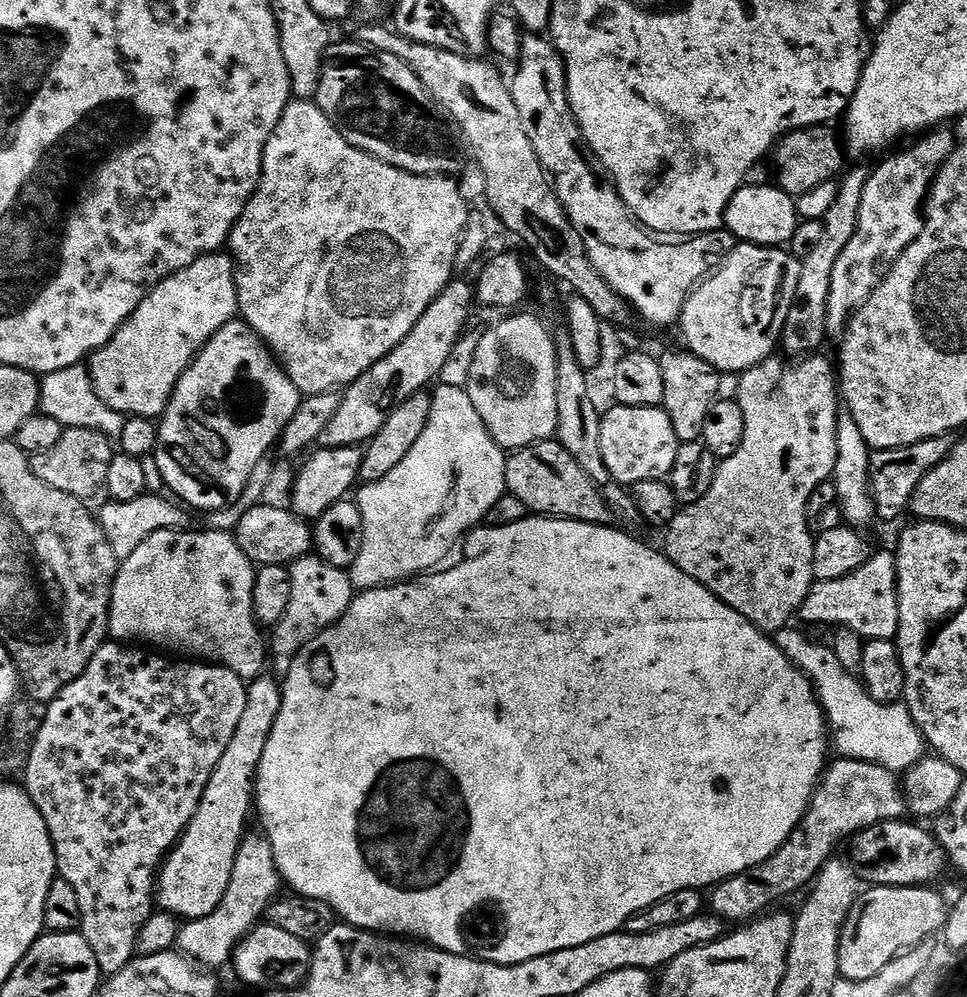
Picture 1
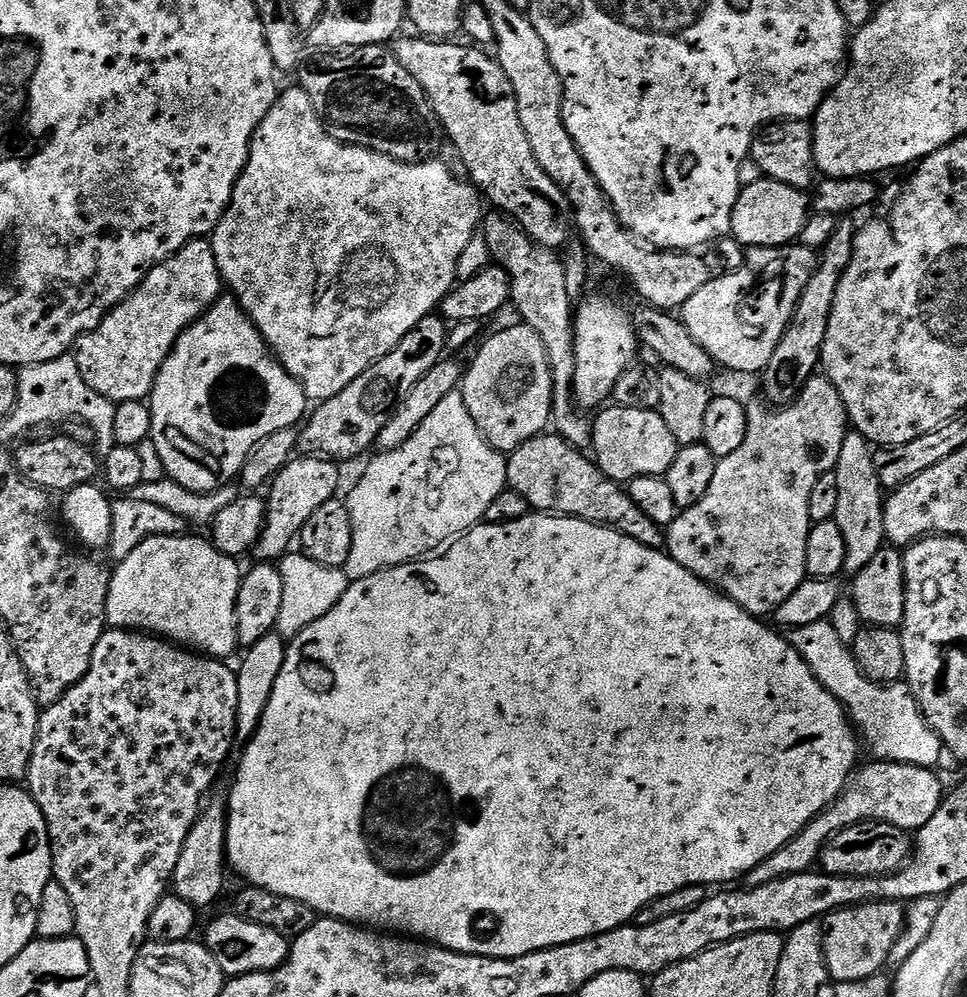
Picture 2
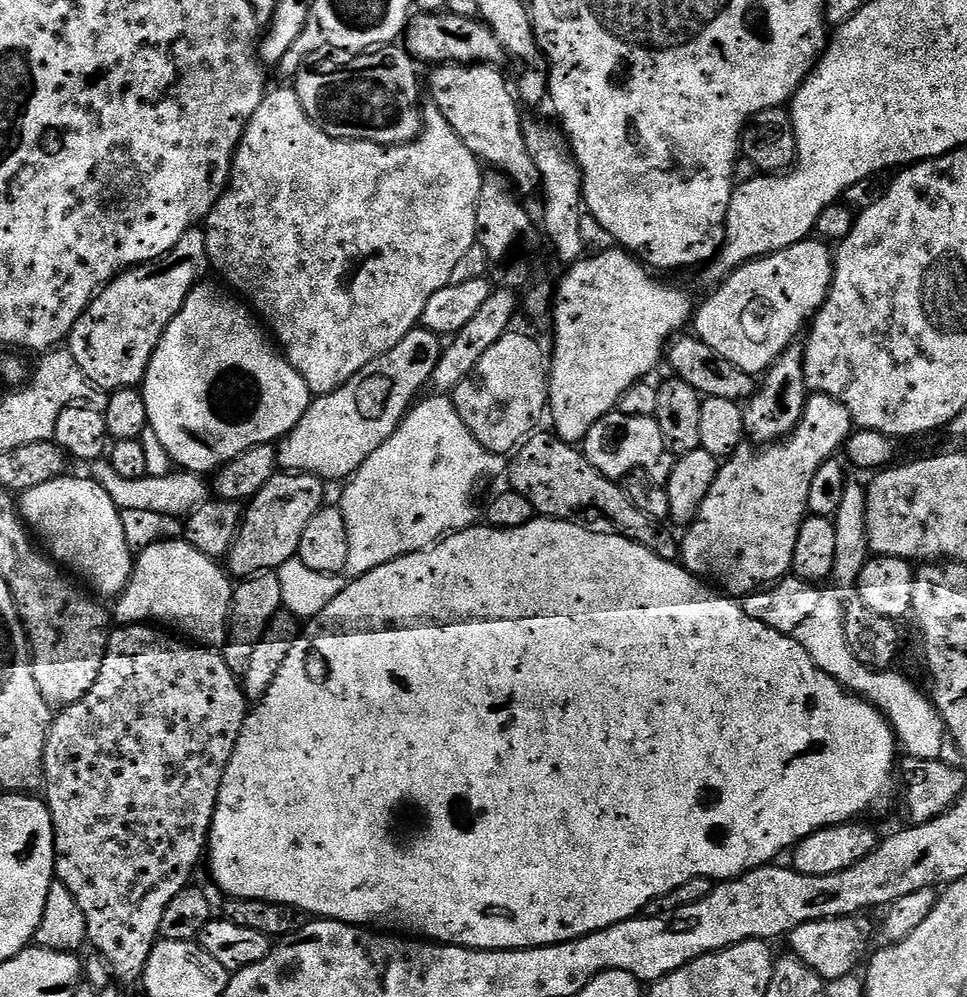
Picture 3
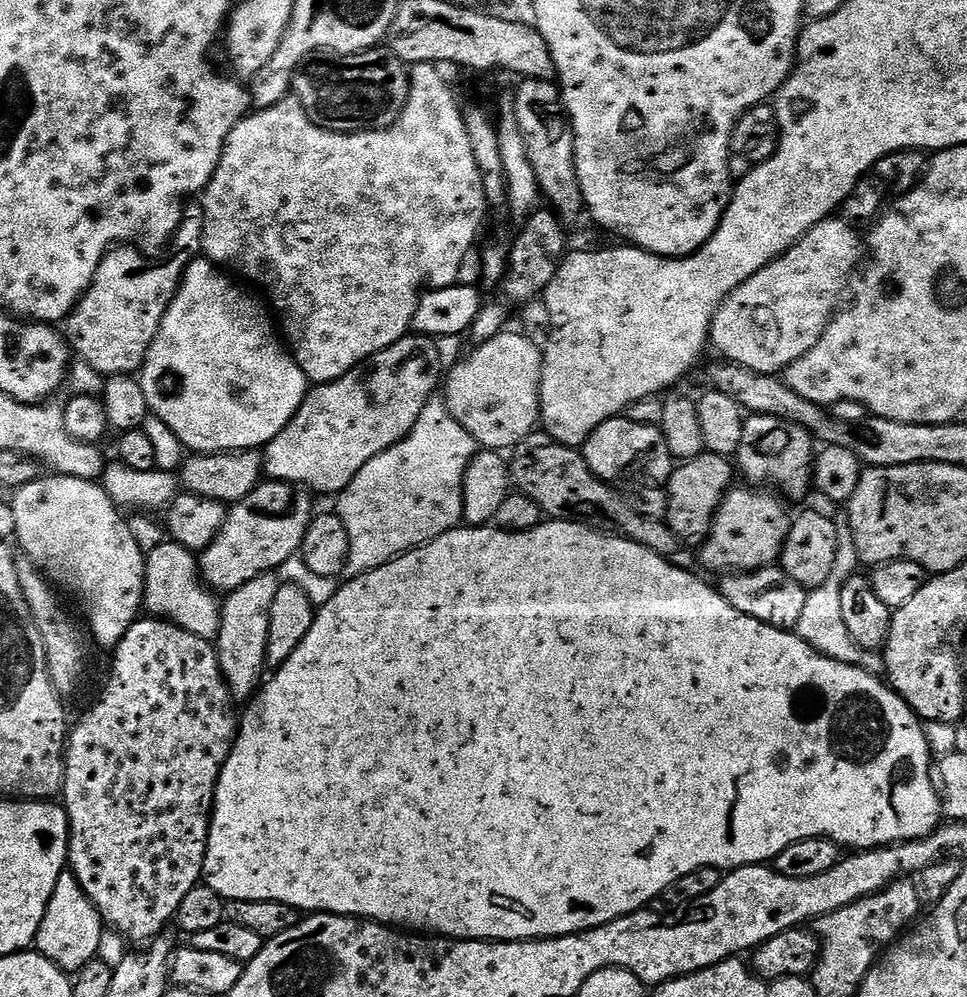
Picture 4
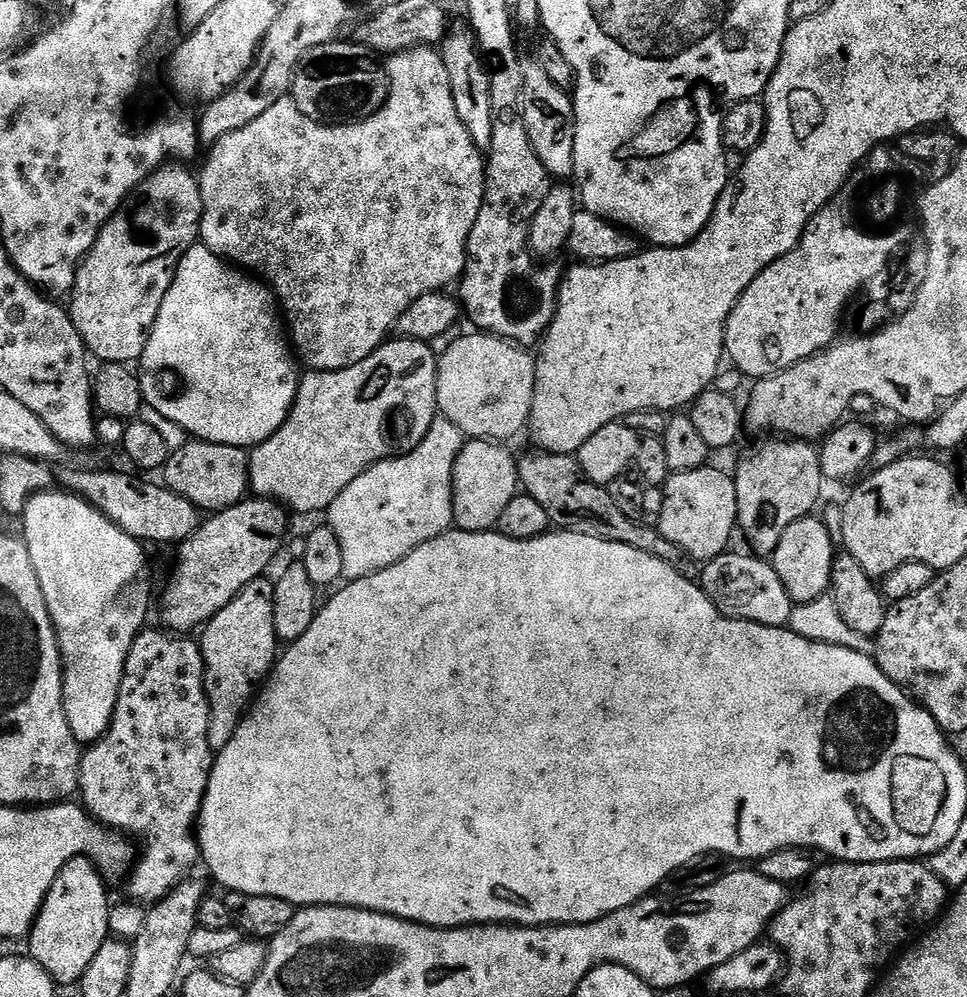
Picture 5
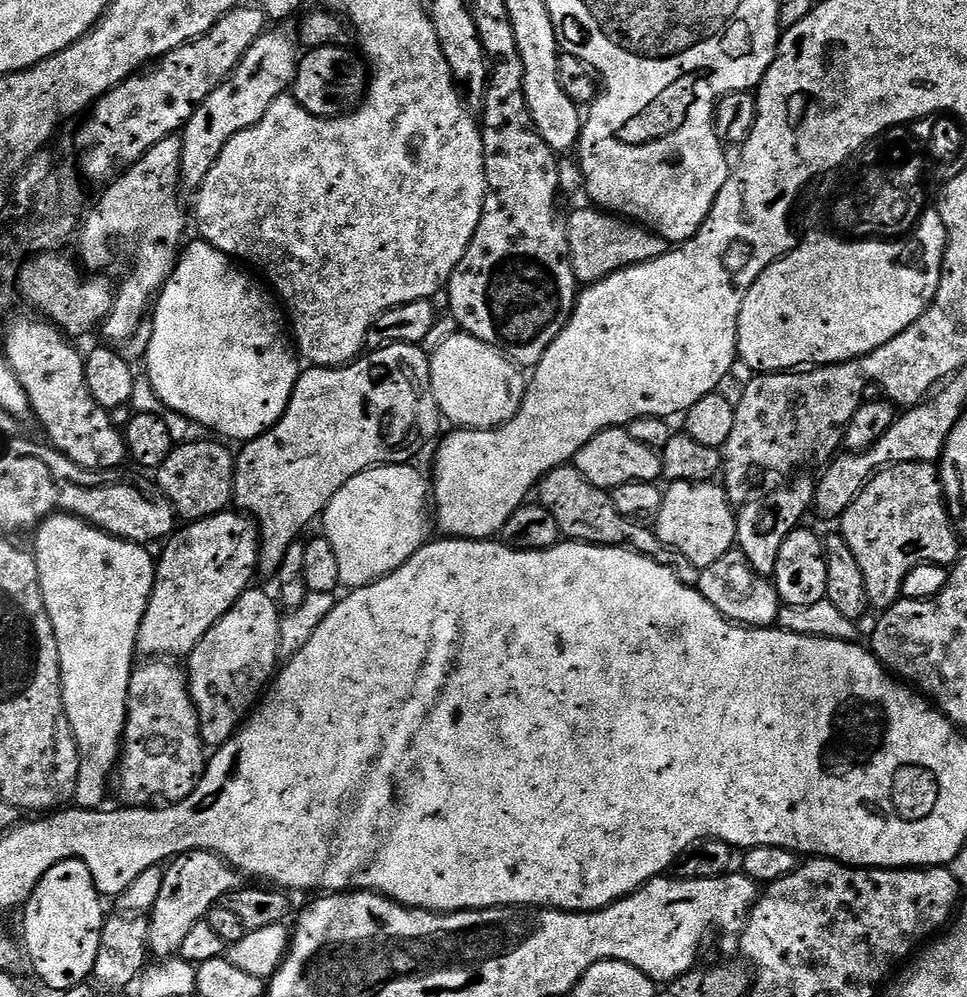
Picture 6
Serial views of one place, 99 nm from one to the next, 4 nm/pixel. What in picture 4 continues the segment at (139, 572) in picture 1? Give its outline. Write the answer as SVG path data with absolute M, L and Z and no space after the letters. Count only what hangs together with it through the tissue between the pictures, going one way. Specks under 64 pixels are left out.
M165 542L153 552L147 553L144 561L144 608L152 618L167 620L169 624L176 624L190 634L198 634L198 638L215 641L220 633L221 601L214 595L213 589L204 583L197 557L175 542Z

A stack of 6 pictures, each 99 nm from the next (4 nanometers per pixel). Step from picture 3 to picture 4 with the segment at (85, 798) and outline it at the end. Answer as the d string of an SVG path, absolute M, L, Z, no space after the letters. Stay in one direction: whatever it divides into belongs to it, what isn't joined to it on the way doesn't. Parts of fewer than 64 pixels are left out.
M140 618L126 630L114 649L112 677L104 684L100 701L71 725L64 749L64 791L62 807L68 816L68 863L74 878L90 898L92 905L100 911L100 918L111 931L119 932L125 940L136 946L144 946L156 939L176 918L182 898L190 894L201 883L204 874L204 859L208 849L208 826L212 818L212 805L216 803L216 787L220 770L232 752L232 741L238 731L238 712L235 712L232 694L220 674L220 663L216 657L213 641L198 638L176 624L159 618Z

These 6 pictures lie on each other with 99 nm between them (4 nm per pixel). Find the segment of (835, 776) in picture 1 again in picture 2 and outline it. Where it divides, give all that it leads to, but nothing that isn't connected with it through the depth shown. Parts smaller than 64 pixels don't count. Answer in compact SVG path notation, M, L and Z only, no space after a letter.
M873 759L872 764L857 767L856 771L844 783L844 789L830 807L819 812L805 828L782 850L774 850L770 858L758 862L754 870L750 870L746 877L749 888L766 886L766 882L781 880L783 876L797 876L803 872L811 872L817 867L820 851L831 836L846 830L855 824L864 824L868 820L877 820L889 824L909 834L919 832L934 814L938 814L938 806L944 800L946 787L935 775L931 768L899 764L889 760Z

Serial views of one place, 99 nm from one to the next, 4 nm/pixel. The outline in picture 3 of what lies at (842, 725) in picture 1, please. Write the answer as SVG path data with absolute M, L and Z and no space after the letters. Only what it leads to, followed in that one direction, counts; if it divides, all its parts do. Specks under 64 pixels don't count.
M821 591L818 606L811 612L810 618L806 618L802 626L798 626L794 634L798 646L802 646L802 650L810 654L818 670L830 674L830 678L834 678L847 692L852 692L874 705L888 719L888 725L895 732L899 747L903 751L905 748L911 759L941 759L945 755L943 752L946 729L935 703L925 693L924 697L919 686L911 684L902 673L896 672L897 670L879 672L858 662L854 650L850 650L850 642L846 642L845 601L840 601L839 591L831 591Z

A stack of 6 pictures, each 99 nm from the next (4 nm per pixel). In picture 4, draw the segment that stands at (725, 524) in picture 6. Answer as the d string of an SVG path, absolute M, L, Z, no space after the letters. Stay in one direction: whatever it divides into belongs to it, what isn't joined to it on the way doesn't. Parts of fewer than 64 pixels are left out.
M706 450L693 460L683 461L677 468L680 469L666 481L668 490L666 522L672 527L674 534L678 534L680 540L703 542L712 533L712 523L716 520L716 511L720 509L724 495L733 487L733 465L730 463L729 457L719 456Z

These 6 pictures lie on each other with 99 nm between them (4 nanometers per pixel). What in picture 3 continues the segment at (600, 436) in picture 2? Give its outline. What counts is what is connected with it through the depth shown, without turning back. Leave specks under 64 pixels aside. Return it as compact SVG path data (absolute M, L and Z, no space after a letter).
M617 410L594 422L594 426L590 426L590 434L586 434L582 441L582 451L586 459L603 476L620 482L626 476L639 473L641 470L652 470L648 468L662 463L666 445L655 416L634 418Z

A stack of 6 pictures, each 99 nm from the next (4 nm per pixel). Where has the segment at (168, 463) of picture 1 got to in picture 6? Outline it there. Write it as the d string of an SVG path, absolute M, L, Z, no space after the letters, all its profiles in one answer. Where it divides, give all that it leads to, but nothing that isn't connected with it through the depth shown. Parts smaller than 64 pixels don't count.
M199 238L193 240L193 244L188 242L183 245L176 262L176 268L170 274L170 278L160 290L160 295L154 301L154 311L150 316L153 336L150 338L148 355L146 357L146 365L148 364L146 377L150 382L153 394L161 400L165 409L184 415L193 425L198 426L198 424L201 424L202 427L209 428L212 431L209 433L215 434L225 441L233 442L232 440L240 440L239 442L247 442L258 438L263 432L269 432L280 421L282 414L288 409L289 402L292 401L294 386L300 377L302 364L298 359L298 352L294 347L294 340L290 335L290 328L286 323L286 316L282 311L281 305L271 295L268 297L243 272L245 269L233 257L226 255L225 252L218 250L214 246L210 246L205 240Z

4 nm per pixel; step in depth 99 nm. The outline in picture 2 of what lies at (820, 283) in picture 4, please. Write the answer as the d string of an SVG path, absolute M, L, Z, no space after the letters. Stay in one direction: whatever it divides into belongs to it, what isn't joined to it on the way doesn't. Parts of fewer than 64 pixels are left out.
M799 242L783 248L749 248L741 268L708 280L706 286L694 294L694 298L685 302L678 315L684 321L686 330L690 330L694 342L698 342L698 346L702 346L702 350L706 350L721 369L763 373L774 350L778 350L778 342L782 342L782 334L794 314L794 306L798 306L798 298L802 290L806 290L806 282L810 282L816 272L817 263L817 253Z

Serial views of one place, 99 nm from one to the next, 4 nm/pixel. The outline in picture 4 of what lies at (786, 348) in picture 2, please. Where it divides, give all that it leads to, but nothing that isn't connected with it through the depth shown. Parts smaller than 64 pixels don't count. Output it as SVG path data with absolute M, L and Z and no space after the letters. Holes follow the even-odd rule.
M749 415L742 426L742 442L734 460L738 472L752 486L771 486L781 497L789 501L800 500L814 484L814 441L810 433L794 422L782 418ZM740 463L740 468L739 464ZM768 484L773 484L768 485ZM776 488L777 489L776 489ZM789 496L789 497L788 497Z

